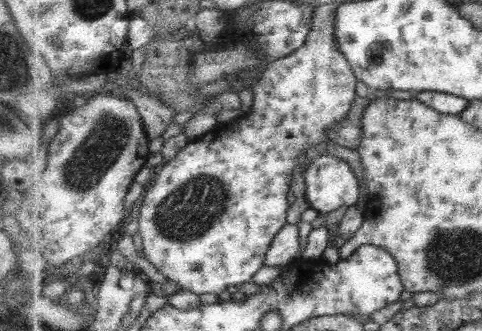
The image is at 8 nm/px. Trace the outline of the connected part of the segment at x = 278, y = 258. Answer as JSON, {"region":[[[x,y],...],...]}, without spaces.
{"region":[[[287,223],[273,240],[264,265],[282,267],[295,263],[301,257],[303,257],[303,251],[299,244],[299,228],[297,228],[297,224]]]}

